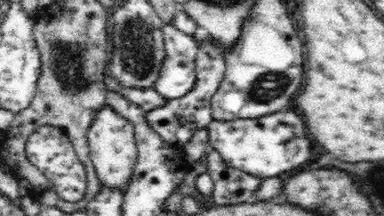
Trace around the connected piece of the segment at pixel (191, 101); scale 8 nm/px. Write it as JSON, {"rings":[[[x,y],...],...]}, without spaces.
{"rings":[[[199,50],[195,62],[195,84],[185,96],[166,100],[160,107],[145,111],[145,124],[156,132],[160,139],[178,149],[185,147],[196,136],[196,132],[207,129],[213,121],[210,111],[211,97],[218,91],[224,79],[225,63],[214,51]]]}

